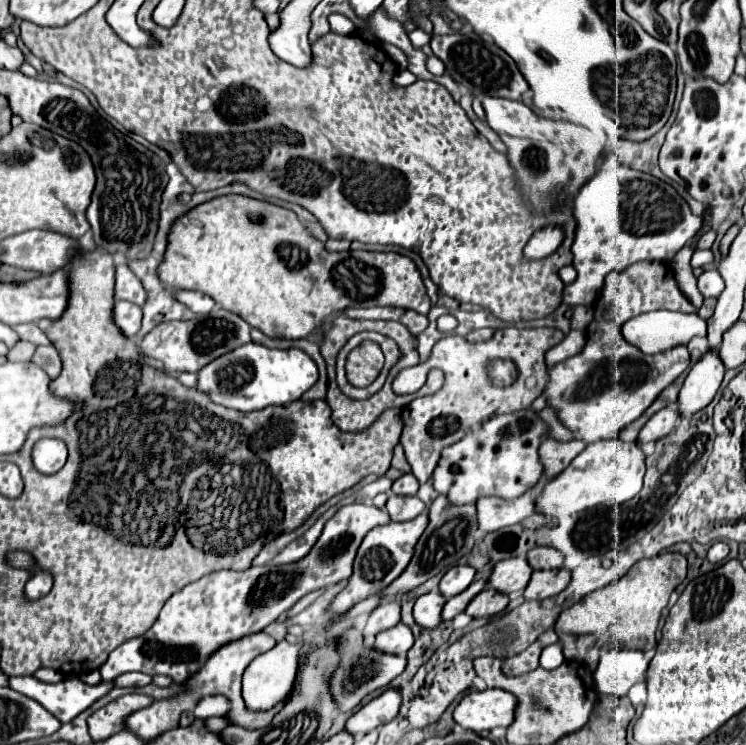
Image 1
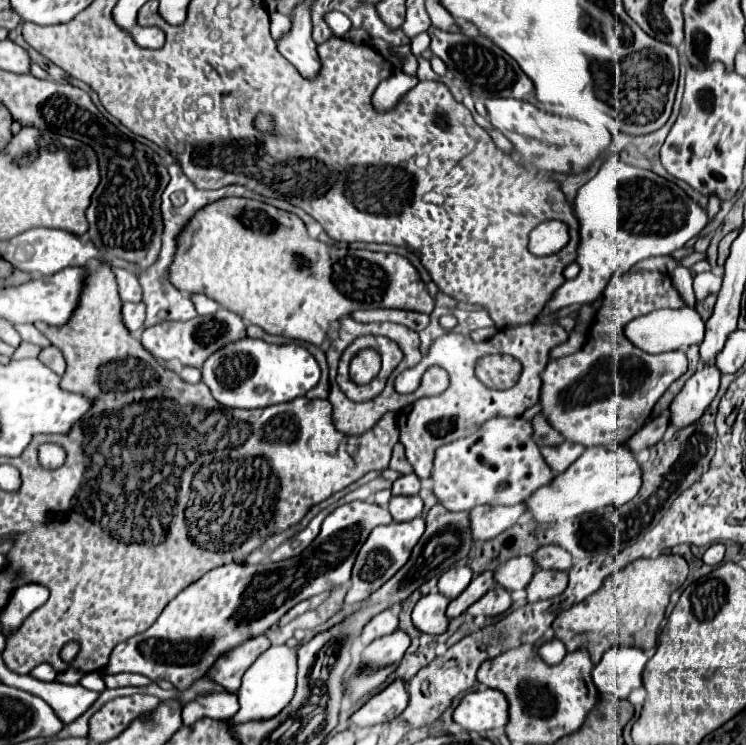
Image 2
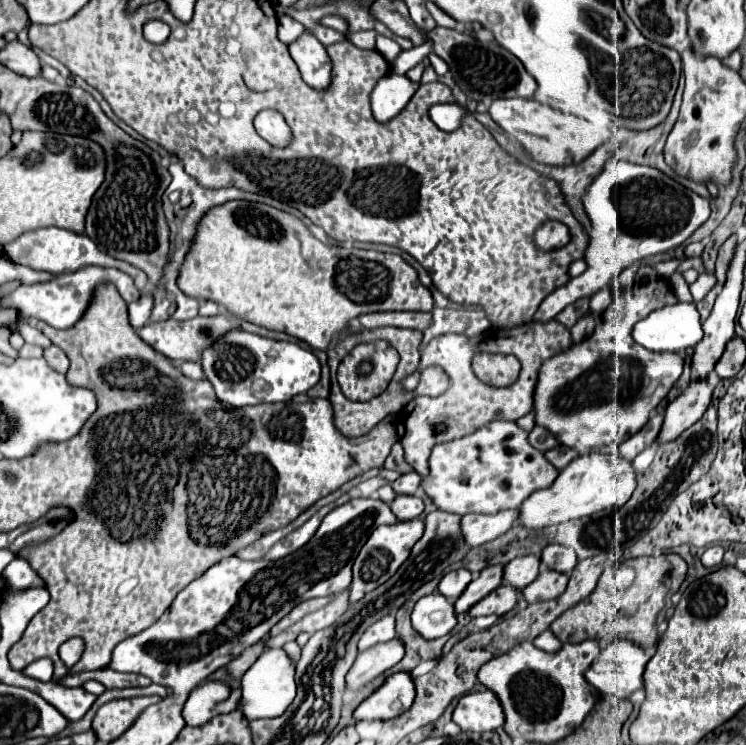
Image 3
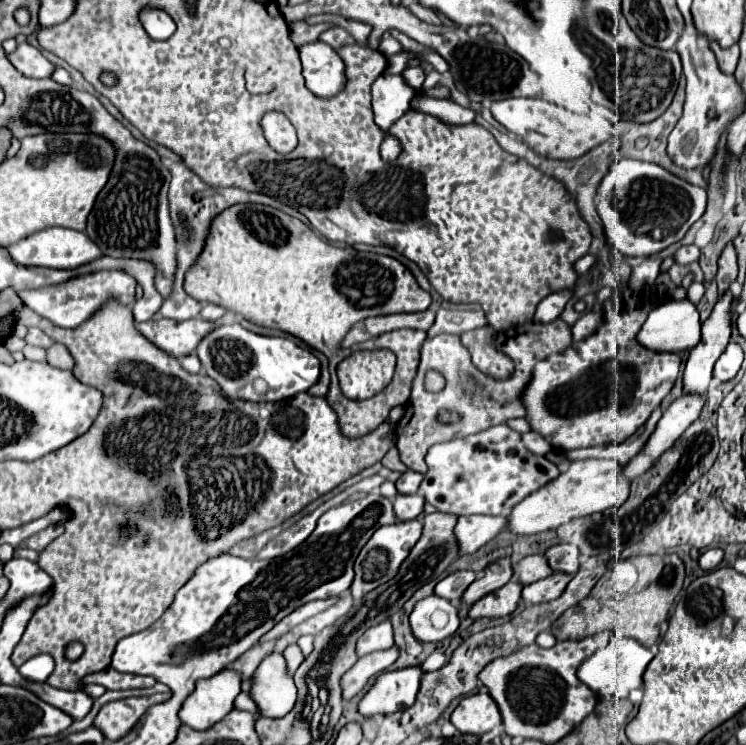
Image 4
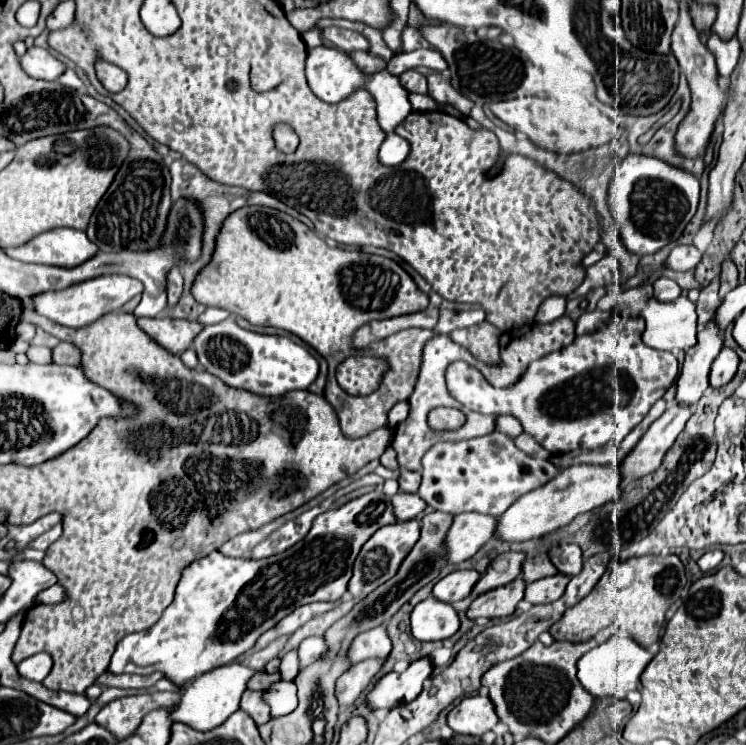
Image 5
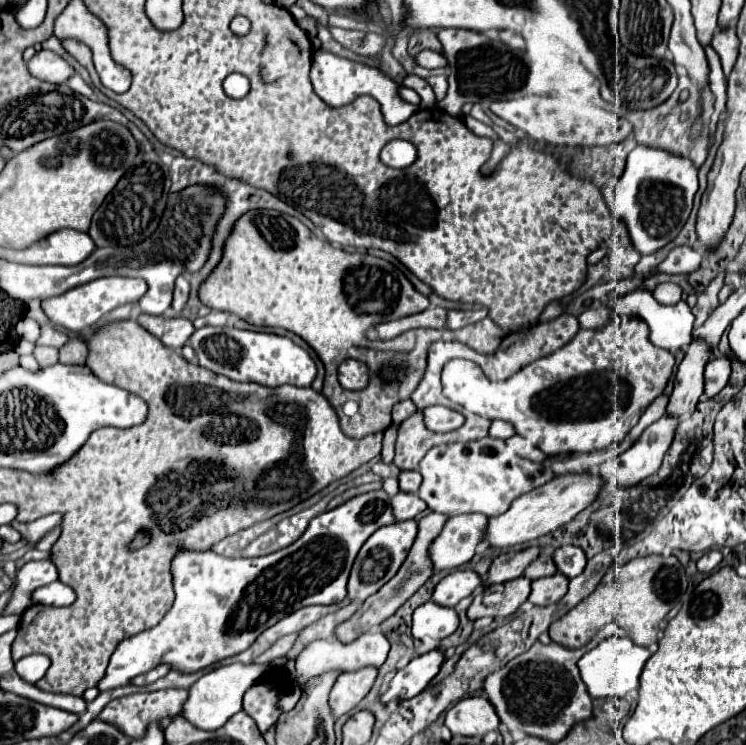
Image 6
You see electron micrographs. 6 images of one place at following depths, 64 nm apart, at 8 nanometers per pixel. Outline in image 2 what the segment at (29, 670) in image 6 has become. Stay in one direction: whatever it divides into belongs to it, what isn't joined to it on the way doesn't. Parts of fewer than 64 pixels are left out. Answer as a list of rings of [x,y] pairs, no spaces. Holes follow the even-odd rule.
[[[38,664],[30,676],[34,676],[36,680],[42,680],[42,682],[54,682],[56,680],[56,670],[50,666],[50,664]]]

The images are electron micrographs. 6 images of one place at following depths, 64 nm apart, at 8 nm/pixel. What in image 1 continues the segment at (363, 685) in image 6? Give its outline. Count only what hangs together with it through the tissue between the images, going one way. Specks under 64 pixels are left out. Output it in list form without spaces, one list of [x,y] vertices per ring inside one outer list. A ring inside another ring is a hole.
[[[396,624],[396,628],[388,628],[384,632],[380,632],[376,636],[374,648],[380,652],[388,652],[388,654],[398,654],[404,656],[414,644],[414,636],[412,630],[406,624]]]

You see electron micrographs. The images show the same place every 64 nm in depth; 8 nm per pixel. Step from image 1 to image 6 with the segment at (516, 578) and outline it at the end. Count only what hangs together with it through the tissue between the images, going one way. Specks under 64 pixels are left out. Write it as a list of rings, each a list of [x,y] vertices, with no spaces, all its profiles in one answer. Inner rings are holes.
[[[540,554],[540,556],[524,570],[524,576],[526,576],[528,580],[538,580],[538,578],[544,578],[544,576],[552,576],[552,574],[556,574],[556,572],[558,572],[558,568],[556,568],[552,556],[550,556],[550,554]]]

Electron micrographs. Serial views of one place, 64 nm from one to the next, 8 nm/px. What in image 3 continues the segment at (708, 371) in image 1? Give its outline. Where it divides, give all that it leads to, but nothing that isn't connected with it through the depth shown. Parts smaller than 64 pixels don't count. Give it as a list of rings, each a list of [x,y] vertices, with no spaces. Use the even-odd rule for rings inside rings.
[[[708,378],[690,380],[688,388],[668,404],[664,426],[656,442],[676,440],[676,436],[680,436],[692,424],[696,424],[710,406],[712,392],[714,392],[714,384],[710,384]]]

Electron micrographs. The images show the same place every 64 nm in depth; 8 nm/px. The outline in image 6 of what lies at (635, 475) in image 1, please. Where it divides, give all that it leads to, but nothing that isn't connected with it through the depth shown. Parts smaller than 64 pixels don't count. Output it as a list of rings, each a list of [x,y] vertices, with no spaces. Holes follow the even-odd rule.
[[[584,472],[584,474],[554,476],[548,484],[534,488],[528,494],[522,494],[520,498],[516,498],[504,514],[490,518],[484,540],[490,546],[502,548],[502,546],[514,546],[514,544],[522,544],[522,542],[540,538],[544,534],[550,534],[556,528],[568,524],[578,512],[594,504],[602,490],[604,490],[604,478],[600,474]]]

